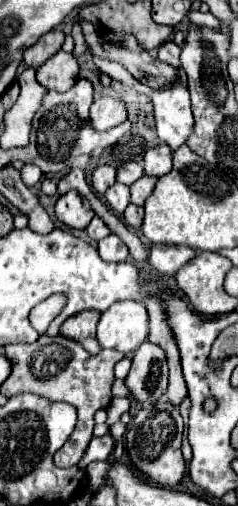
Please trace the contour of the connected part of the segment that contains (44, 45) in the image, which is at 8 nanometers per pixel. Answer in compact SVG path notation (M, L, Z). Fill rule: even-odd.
M52 30L50 34L42 36L34 46L30 46L24 52L24 64L30 68L38 68L44 64L50 56L54 56L64 44L64 32L62 30Z

